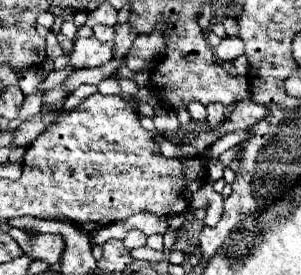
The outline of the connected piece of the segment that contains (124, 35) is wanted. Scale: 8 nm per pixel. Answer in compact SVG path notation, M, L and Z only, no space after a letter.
M127 22L115 26L115 38L113 38L113 42L115 42L115 58L123 58L127 54L127 50L131 48L137 34L139 32L135 32Z

